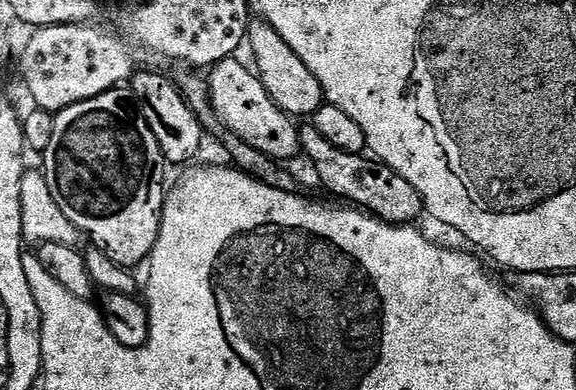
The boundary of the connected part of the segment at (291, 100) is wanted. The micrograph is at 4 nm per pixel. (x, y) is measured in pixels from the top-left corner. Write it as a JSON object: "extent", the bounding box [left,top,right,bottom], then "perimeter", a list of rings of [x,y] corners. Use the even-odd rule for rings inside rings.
{"extent":[246,19,324,118],"perimeter":[[[251,19],[246,39],[248,49],[250,48],[251,54],[254,55],[255,65],[253,64],[253,67],[256,69],[258,77],[262,79],[264,90],[268,90],[272,102],[276,102],[278,109],[291,118],[313,117],[314,112],[324,103],[322,87],[316,74],[312,74],[312,70],[308,70],[308,66],[304,66],[304,62],[296,54],[296,50],[292,50],[292,46],[288,46],[288,42],[284,42],[284,38],[280,38],[280,34],[276,34],[276,30],[267,20]]]}

